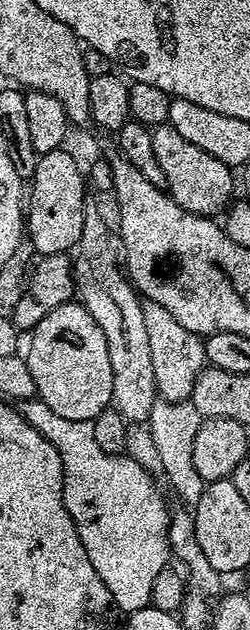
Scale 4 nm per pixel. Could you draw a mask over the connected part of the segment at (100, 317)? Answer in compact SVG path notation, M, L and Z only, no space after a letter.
M90 192L85 196L84 225L72 261L77 297L96 320L96 324L99 324L107 341L108 360L112 367L114 408L129 423L145 423L149 421L152 408L158 401L158 393L142 300L125 274L117 233L113 225L109 225L102 216L100 206Z

